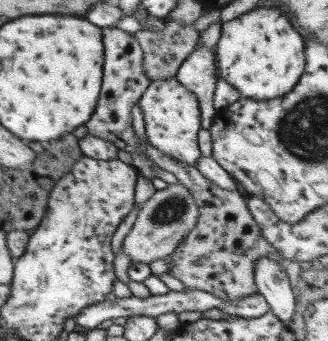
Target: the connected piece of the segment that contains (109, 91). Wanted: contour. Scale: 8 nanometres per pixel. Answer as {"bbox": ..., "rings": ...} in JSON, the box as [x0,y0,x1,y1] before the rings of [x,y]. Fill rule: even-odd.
{"bbox":[85,26,152,157],"rings":[[[115,26],[102,27],[102,34],[102,44],[105,47],[103,81],[95,111],[85,126],[90,135],[110,141],[127,157],[135,152],[139,145],[135,130],[132,129],[132,107],[152,80],[145,75],[142,68],[143,50],[134,34]]]}

